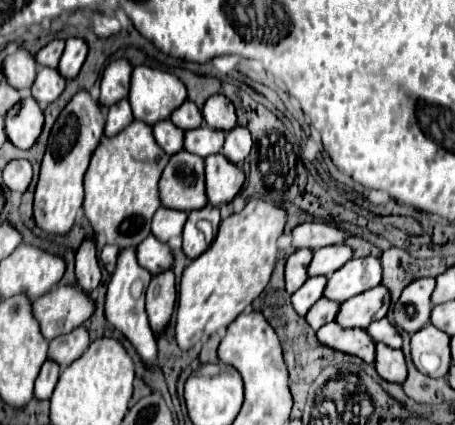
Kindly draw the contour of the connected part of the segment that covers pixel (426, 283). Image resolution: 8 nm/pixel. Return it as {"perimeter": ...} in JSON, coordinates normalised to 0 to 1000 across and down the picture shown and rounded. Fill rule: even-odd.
{"perimeter":[[[923,654],[888,678],[879,706],[862,720],[866,758],[879,776],[910,786],[945,758],[945,734],[954,725],[945,706],[949,687],[954,654]]]}

